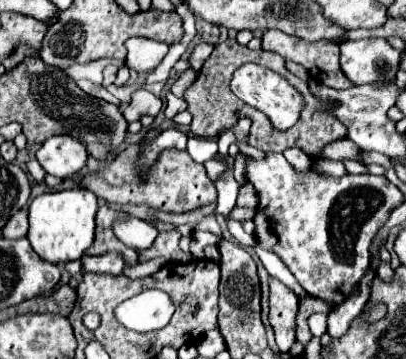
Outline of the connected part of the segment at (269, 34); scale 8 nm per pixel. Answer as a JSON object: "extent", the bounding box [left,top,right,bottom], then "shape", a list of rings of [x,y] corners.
{"extent":[263,29,353,89],"shape":[[[269,29],[263,35],[263,49],[303,65],[313,79],[325,83],[327,87],[347,89],[353,85],[349,79],[345,79],[345,75],[341,75],[339,45],[335,43],[309,43]]]}

